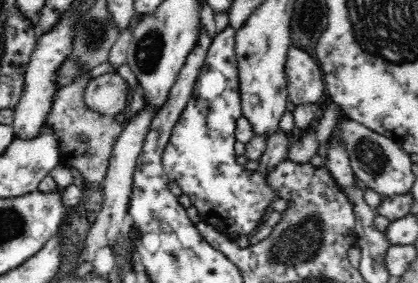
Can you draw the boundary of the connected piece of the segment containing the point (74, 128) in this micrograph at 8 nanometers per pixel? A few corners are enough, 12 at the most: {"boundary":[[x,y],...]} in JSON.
{"boundary":[[89,76],[60,87],[48,116],[61,162],[102,183],[125,127],[86,105]]}

